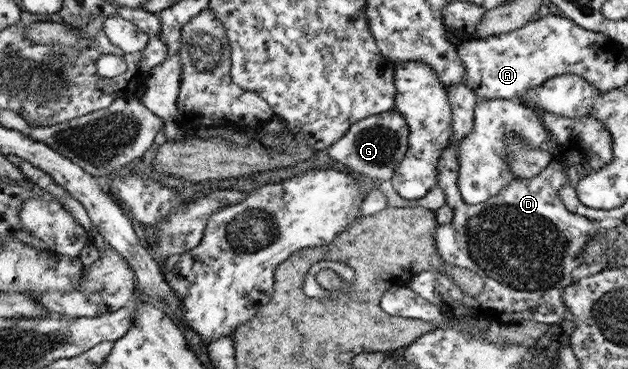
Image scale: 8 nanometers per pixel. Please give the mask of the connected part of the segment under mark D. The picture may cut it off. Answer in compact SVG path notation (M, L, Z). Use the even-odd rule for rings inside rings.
M463 83L447 85L447 96L449 98L449 102L451 102L451 128L453 128L453 134L449 137L449 145L441 151L441 157L439 157L439 161L437 161L437 184L441 190L445 193L445 205L448 205L451 209L453 209L454 217L450 224L438 225L436 228L436 232L434 233L434 244L436 246L437 253L439 257L445 262L449 264L454 264L455 266L462 266L471 271L475 271L476 274L479 274L485 282L486 287L483 290L482 294L478 296L471 297L467 294L464 294L445 274L442 274L441 270L433 270L433 271L421 271L417 274L409 283L408 287L410 290L413 290L418 296L427 300L427 302L431 302L435 306L439 306L442 309L444 314L447 317L452 318L460 318L461 316L471 316L475 319L484 319L489 322L499 322L499 324L515 324L515 322L521 322L522 320L535 320L537 322L541 322L547 325L558 326L565 318L565 313L567 312L567 306L565 306L565 302L563 302L563 298L561 298L561 292L567 287L573 284L573 281L570 277L570 273L573 272L574 268L577 268L581 264L580 256L581 250L585 247L585 244L588 244L590 240L596 234L598 234L597 229L594 229L593 224L591 224L591 219L584 218L583 216L574 214L572 211L567 210L565 208L565 204L561 202L561 187L567 183L567 174L565 174L565 162L561 162L559 158L551 158L551 162L541 170L537 176L533 176L533 178L529 179L515 179L513 183L509 183L499 191L498 195L492 196L489 200L482 202L481 204L469 204L463 200L463 197L460 195L458 189L458 170L459 170L459 160L457 160L457 153L459 153L459 141L467 135L469 135L469 131L473 130L473 115L475 110L475 103L477 103L477 96L471 88L467 88Z

